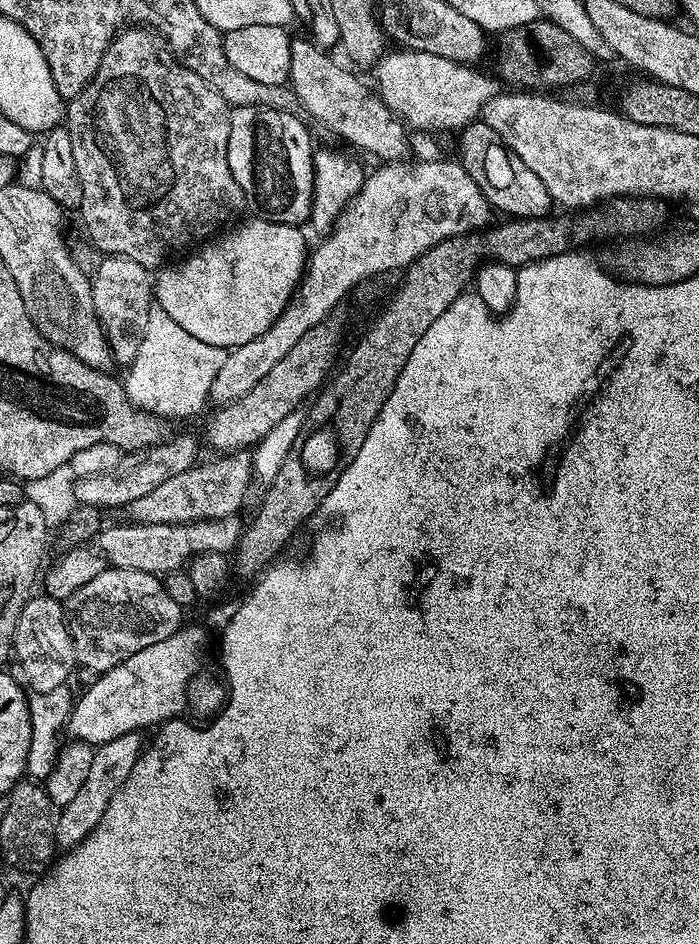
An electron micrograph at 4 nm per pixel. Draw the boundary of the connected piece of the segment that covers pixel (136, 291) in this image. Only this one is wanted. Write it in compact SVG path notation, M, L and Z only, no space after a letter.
M105 255L92 278L92 297L96 318L104 328L104 335L112 351L113 361L125 366L135 363L145 338L149 314L154 307L154 280L151 271L134 259L120 255Z

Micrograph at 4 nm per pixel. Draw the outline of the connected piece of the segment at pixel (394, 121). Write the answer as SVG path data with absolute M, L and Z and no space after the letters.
M293 37L291 42L289 87L294 92L301 104L303 111L308 112L312 117L330 128L336 135L341 136L348 144L377 156L380 162L404 162L408 156L408 135L409 129L395 113L381 102L379 95L371 87L364 88L364 84L351 72L351 67L343 68L342 65L334 62L325 49L317 47L307 37Z

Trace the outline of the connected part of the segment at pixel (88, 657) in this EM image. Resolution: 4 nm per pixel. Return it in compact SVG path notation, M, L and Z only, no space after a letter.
M111 566L105 567L104 572L98 574L98 578L86 582L86 586L82 586L68 597L66 612L69 617L76 616L76 624L80 627L74 632L74 643L78 649L76 664L79 667L89 668L92 674L109 672L111 668L118 666L118 662L130 658L130 654L138 654L138 650L146 650L146 646L154 646L154 642L162 642L162 638L170 638L170 634L174 634L182 626L180 620L182 608L178 602L170 598L159 575Z

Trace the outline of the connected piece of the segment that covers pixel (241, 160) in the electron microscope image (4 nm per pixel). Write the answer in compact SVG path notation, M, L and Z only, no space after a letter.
M254 104L233 107L230 115L230 174L234 174L247 203L270 222L303 225L312 214L314 186L314 143L307 126L299 115Z

